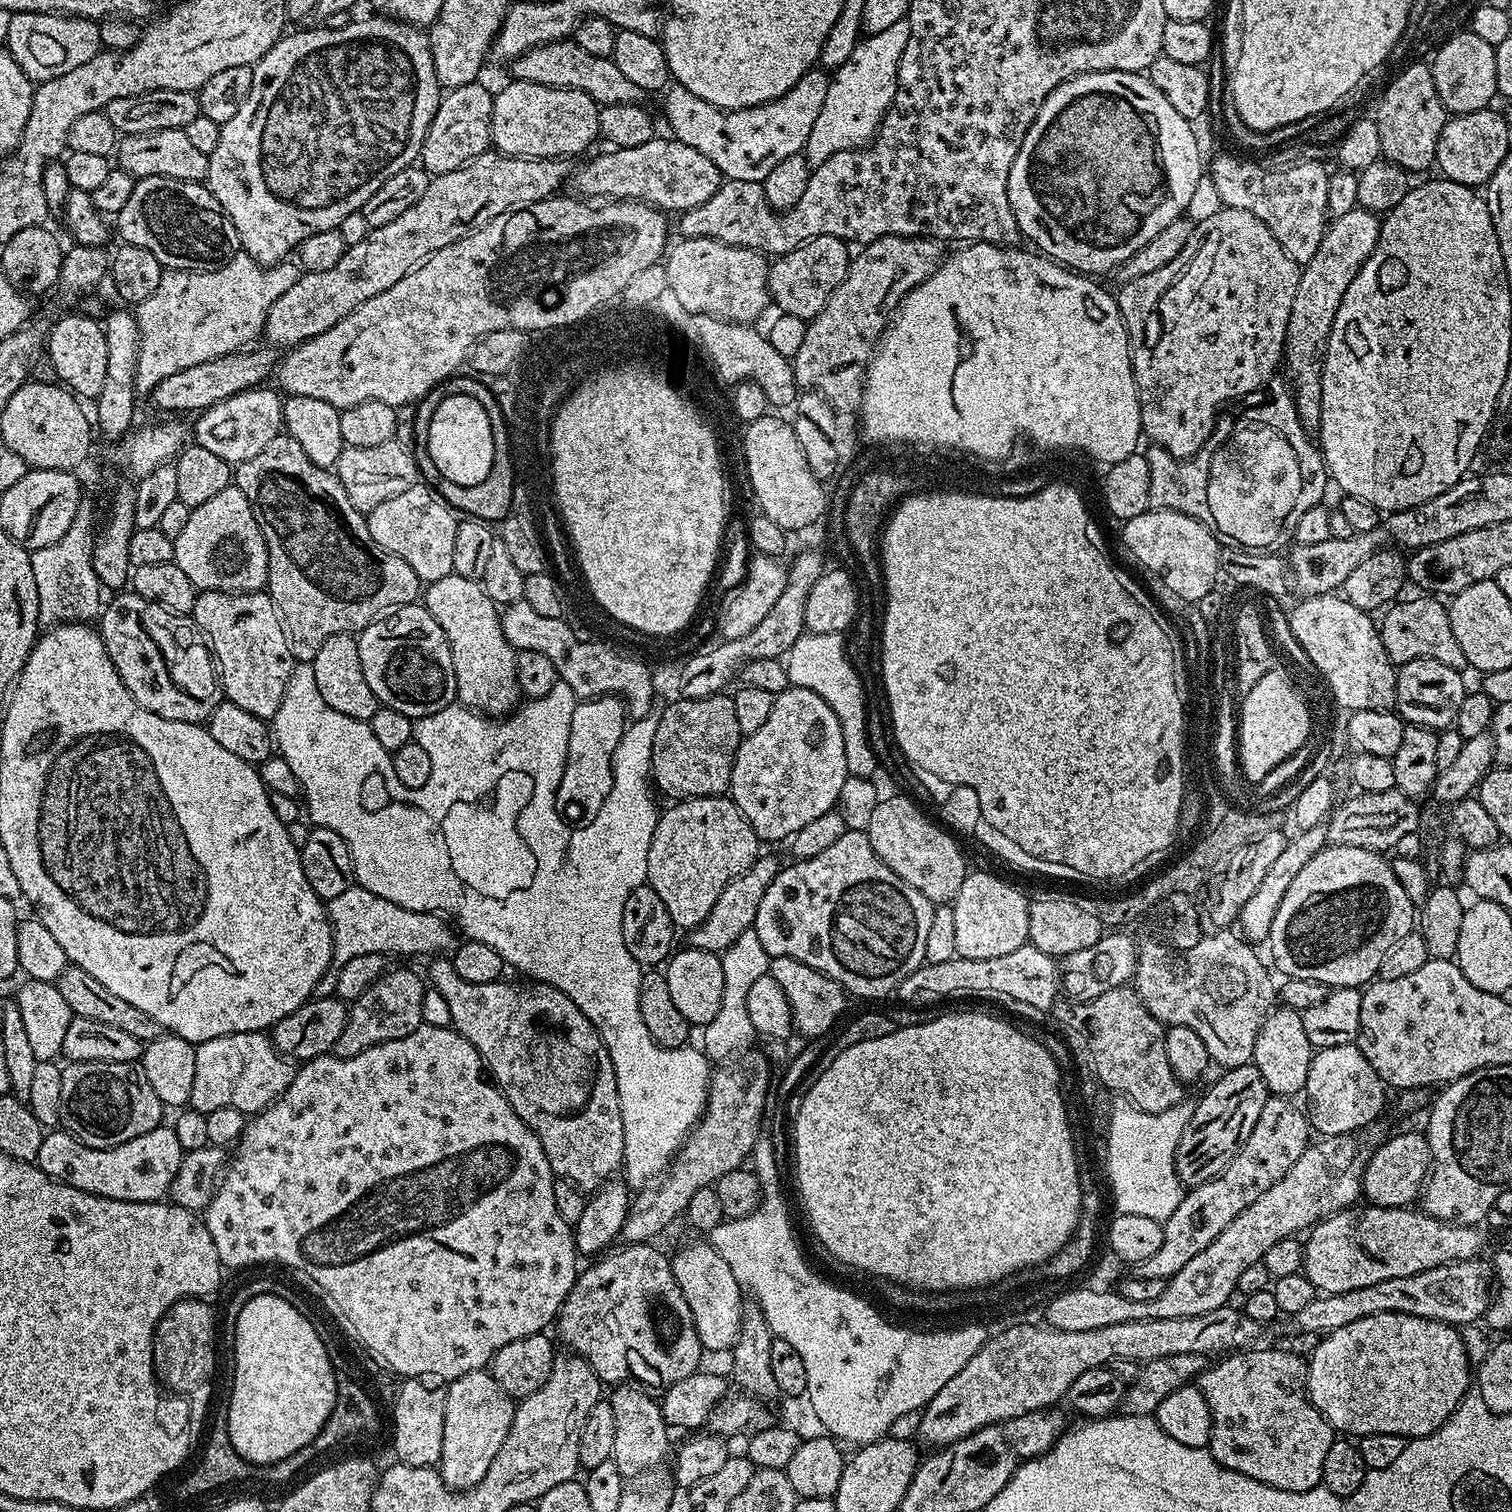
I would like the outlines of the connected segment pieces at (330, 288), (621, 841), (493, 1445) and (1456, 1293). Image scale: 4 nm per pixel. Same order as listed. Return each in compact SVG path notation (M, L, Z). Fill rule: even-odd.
M489 150L478 154L478 158L474 158L469 164L463 164L458 170L450 170L441 176L432 176L426 186L426 194L422 194L422 198L418 198L418 202L414 202L414 206L410 206L410 210L405 210L402 214L398 214L398 218L394 218L394 222L386 222L386 226L378 226L377 228L369 228L366 238L362 238L362 242L357 244L349 244L348 251L342 254L342 259L332 267L331 270L322 270L321 272L304 272L298 282L294 282L294 286L290 286L290 290L286 290L286 294L282 294L282 298L278 298L278 302L274 302L274 306L270 306L268 317L264 323L262 333L263 339L268 339L269 345L277 344L280 350L291 350L297 344L304 343L311 336L322 334L326 330L330 330L330 326L334 326L342 318L346 318L346 314L350 314L354 310L358 310L358 306L362 306L362 302L366 302L370 298L374 298L374 294L382 294L382 290L390 290L390 286L394 286L394 282L401 280L406 274L414 271L423 260L429 260L435 252L442 250L446 246L450 246L454 242L458 242L463 236L469 236L476 228L481 228L486 222L490 222L494 218L498 218L498 214L503 212L511 212L514 208L522 208L525 204L533 204L539 200L547 200L549 196L555 196L561 191L560 188L564 184L564 179L569 179L570 168L568 172L569 161L564 158L551 156L550 158L542 158L535 160L529 156L508 156L505 152Z
M296 662L292 665L292 673L290 674L290 682L286 682L286 694L282 698L282 706L278 706L275 716L270 721L271 731L274 733L274 744L278 749L279 755L283 756L286 762L290 762L290 770L294 770L294 778L300 784L302 793L302 804L306 809L306 816L315 827L329 828L337 832L345 842L348 843L348 849L352 855L354 862L354 870L356 871L355 883L364 887L373 894L378 894L381 898L386 898L389 902L394 902L398 906L405 907L406 910L414 911L428 911L439 913L445 918L451 918L454 921L455 927L469 940L477 940L478 942L486 942L486 946L494 946L494 950L498 950L498 954L505 962L505 965L517 968L520 972L525 972L528 976L533 976L533 981L543 982L556 988L560 992L565 992L574 1002L574 1006L578 1006L578 1010L582 1010L582 1014L586 1014L586 1018L592 1023L595 1028L600 1031L602 1042L606 1046L606 1050L610 1054L610 1062L614 1066L614 1074L618 1082L618 1102L622 1110L622 1130L624 1131L624 1163L623 1167L628 1168L628 1172L636 1180L644 1180L647 1176L659 1177L675 1160L677 1152L684 1145L687 1140L689 1132L692 1131L688 1126L688 1120L697 1120L704 1115L704 1107L708 1105L708 1085L710 1083L710 1071L708 1072L708 1065L710 1060L707 1055L699 1047L685 1046L682 1048L662 1048L659 1044L654 1042L654 1038L650 1038L650 1030L646 1030L646 1022L642 1022L642 1010L640 1009L640 978L642 975L642 965L630 954L630 950L626 950L626 942L622 938L622 906L626 906L626 898L630 898L630 894L634 894L634 890L638 890L638 886L642 886L648 879L648 855L650 854L650 842L654 838L654 830L656 824L660 821L661 809L656 808L656 800L652 797L654 793L654 784L650 779L652 774L652 751L654 750L654 730L656 729L657 717L649 714L633 719L624 730L624 736L621 738L616 752L613 754L612 763L616 766L616 792L612 792L612 800L608 800L608 808L604 808L604 812L600 812L600 820L596 820L596 824L592 824L592 828L588 828L588 832L568 832L568 828L564 828L564 824L560 824L560 820L556 820L556 812L552 812L552 788L556 788L556 776L560 776L560 764L564 764L564 760L560 760L560 752L564 752L564 732L568 732L568 716L574 717L574 710L577 706L578 698L574 694L574 690L570 690L570 686L564 680L560 680L555 686L554 690L550 690L550 694L546 694L540 700L528 700L523 706L517 707L507 718L496 719L491 716L485 716L479 712L473 712L471 708L465 708L459 702L453 702L448 708L438 710L429 716L421 716L412 725L412 734L414 742L418 746L422 746L422 750L426 750L426 754L430 754L430 782L426 782L426 786L421 788L407 788L398 782L398 778L394 774L394 762L392 761L392 753L384 749L378 743L378 738L374 738L374 730L370 730L367 720L359 720L358 718L346 718L346 714L338 714L338 710L333 710L330 706L326 706L326 702L322 702L322 694L318 694L318 682L314 682L314 670L311 663Z
M485 1369L449 1381L444 1390L442 1454L438 1471L448 1488L464 1491L486 1476L494 1457L509 1434L516 1402Z
M1477 1258L1474 1260L1459 1260L1453 1264L1447 1264L1446 1266L1434 1266L1434 1270L1422 1270L1422 1274L1410 1274L1406 1278L1386 1278L1386 1282L1374 1282L1374 1286L1362 1286L1358 1290L1346 1290L1342 1294L1320 1294L1316 1299L1310 1302L1310 1306L1305 1306L1303 1310L1298 1310L1298 1314L1294 1317L1294 1324L1299 1331L1316 1331L1321 1334L1327 1334L1338 1330L1342 1326L1350 1326L1350 1322L1358 1322L1358 1318L1366 1318L1370 1314L1386 1314L1387 1312L1397 1312L1398 1314L1410 1314L1411 1316L1417 1316L1418 1318L1430 1318L1431 1320L1437 1320L1443 1324L1451 1324L1453 1326L1465 1326L1475 1325L1477 1321L1485 1315L1488 1309L1488 1305L1492 1303L1494 1299L1494 1273L1493 1265L1484 1258Z

